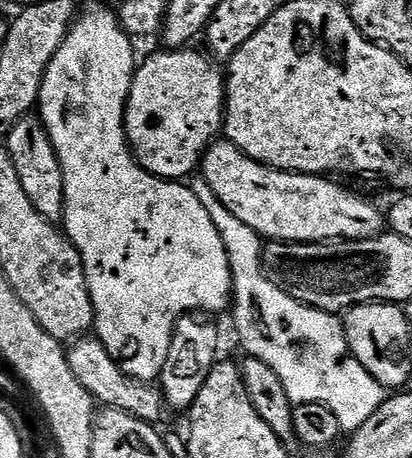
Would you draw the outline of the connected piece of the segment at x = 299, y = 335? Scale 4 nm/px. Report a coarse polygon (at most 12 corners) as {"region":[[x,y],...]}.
{"region":[[203,175],[187,187],[222,235],[243,352],[293,406],[354,431],[386,390],[349,351],[343,320],[286,295],[261,237]]}

